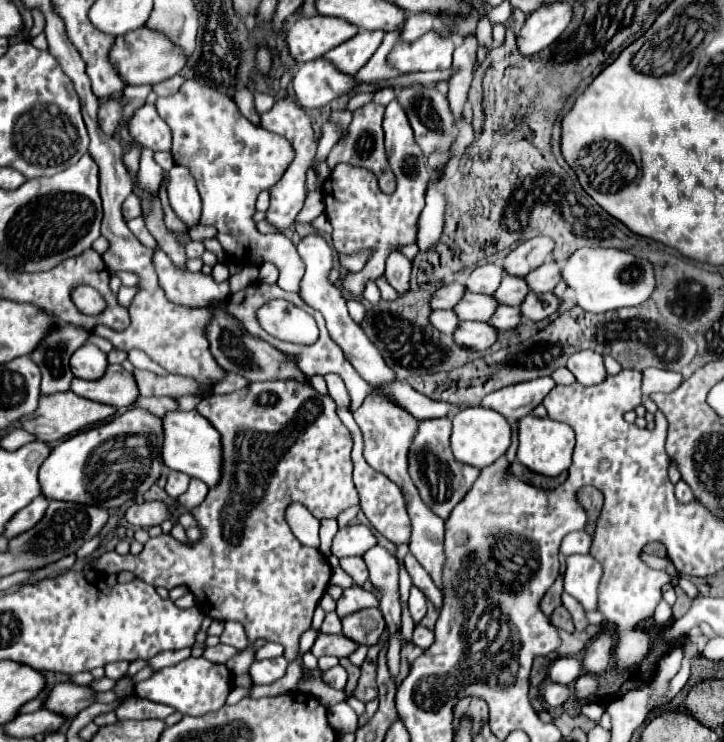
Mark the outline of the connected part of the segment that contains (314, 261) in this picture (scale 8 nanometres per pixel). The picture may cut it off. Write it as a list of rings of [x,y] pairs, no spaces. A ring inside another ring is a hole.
[[[310,233],[304,239],[300,239],[298,243],[298,255],[306,265],[306,273],[302,279],[302,291],[300,297],[314,309],[318,309],[324,319],[326,319],[326,329],[332,337],[332,341],[344,351],[346,359],[352,363],[352,367],[370,383],[370,385],[380,385],[380,383],[388,383],[394,381],[394,371],[384,363],[382,355],[378,353],[378,349],[370,343],[370,339],[364,335],[364,331],[352,321],[352,317],[348,315],[346,309],[346,301],[344,301],[344,293],[328,281],[328,275],[332,271],[332,257],[334,251],[332,247],[326,243],[326,239],[318,233]]]

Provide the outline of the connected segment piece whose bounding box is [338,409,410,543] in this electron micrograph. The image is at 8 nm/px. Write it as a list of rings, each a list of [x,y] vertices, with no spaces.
[[[338,409],[338,417],[342,419],[342,423],[348,427],[350,435],[352,435],[352,463],[354,463],[354,485],[358,489],[358,495],[360,495],[360,507],[364,511],[364,515],[368,517],[368,521],[376,527],[378,533],[382,533],[386,539],[390,537],[390,541],[394,543],[408,543],[410,541],[410,517],[406,513],[406,507],[404,507],[404,495],[400,491],[400,487],[396,483],[392,483],[390,479],[386,479],[386,475],[374,471],[364,455],[362,455],[362,433],[360,433],[360,427],[356,425],[354,417],[350,411],[346,409]]]

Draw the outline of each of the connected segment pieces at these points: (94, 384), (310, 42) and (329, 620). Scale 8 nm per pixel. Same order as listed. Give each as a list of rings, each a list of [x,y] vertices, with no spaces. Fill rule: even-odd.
[[[108,365],[106,375],[102,375],[102,379],[84,381],[74,377],[70,391],[90,401],[112,405],[118,411],[128,409],[130,403],[134,403],[138,397],[138,387],[134,383],[134,377],[128,371],[124,371],[120,365]]]
[[[314,15],[296,19],[294,25],[286,29],[284,43],[296,63],[308,63],[324,57],[332,47],[344,43],[356,33],[358,29],[348,21]]]
[[[328,613],[326,619],[324,619],[324,623],[322,623],[322,627],[320,627],[320,631],[322,633],[340,633],[340,627],[342,625],[340,625],[336,613]]]

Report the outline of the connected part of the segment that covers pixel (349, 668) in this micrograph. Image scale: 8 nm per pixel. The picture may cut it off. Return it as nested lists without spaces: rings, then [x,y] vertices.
[[[340,659],[340,665],[346,669],[346,673],[348,673],[348,683],[346,683],[346,687],[344,687],[344,693],[352,693],[354,691],[354,687],[356,687],[356,683],[358,683],[358,677],[360,677],[360,669],[356,667],[356,665],[352,665],[350,663],[350,659]]]

